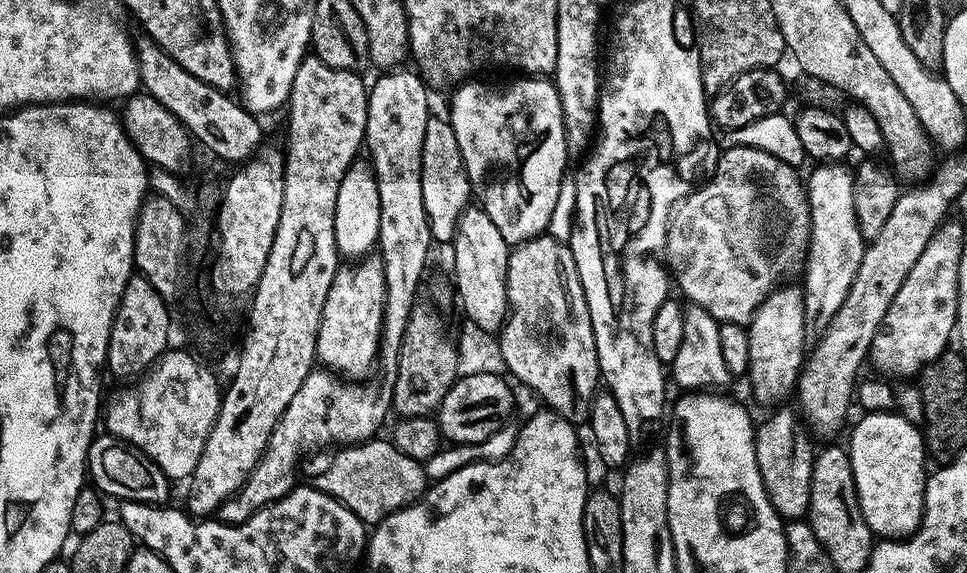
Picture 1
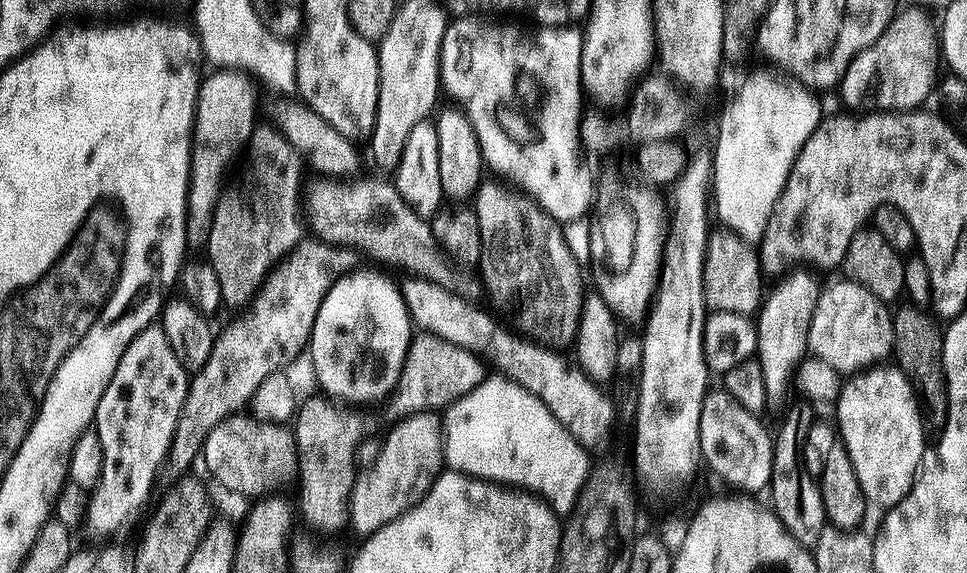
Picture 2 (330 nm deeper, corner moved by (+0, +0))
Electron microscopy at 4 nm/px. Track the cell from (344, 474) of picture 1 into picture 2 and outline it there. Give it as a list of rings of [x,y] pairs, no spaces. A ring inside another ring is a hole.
[[[233,414],[220,424],[214,426],[205,438],[202,462],[212,471],[221,489],[238,492],[248,498],[260,498],[265,494],[272,494],[275,488],[295,481],[298,476],[298,449],[293,433],[282,424],[265,424],[248,414]]]

